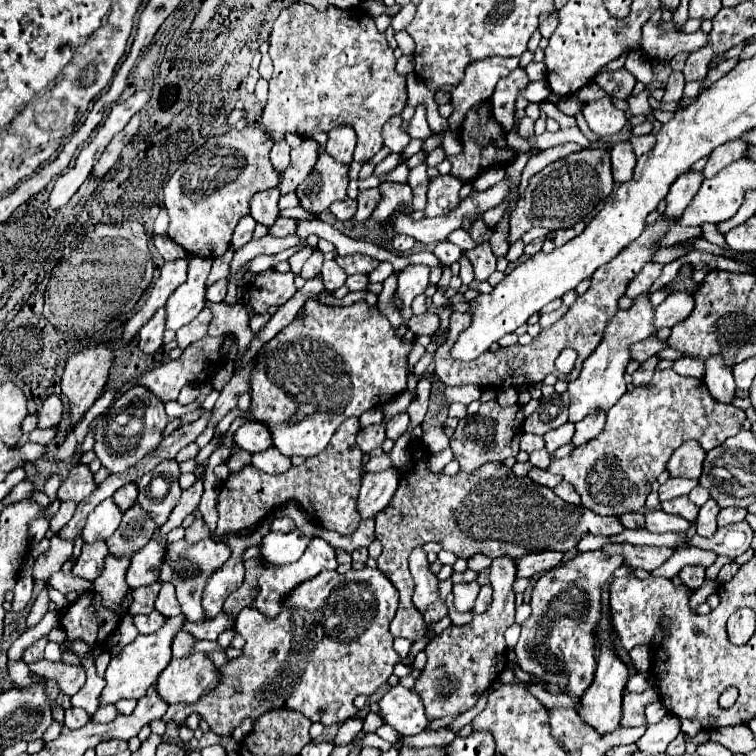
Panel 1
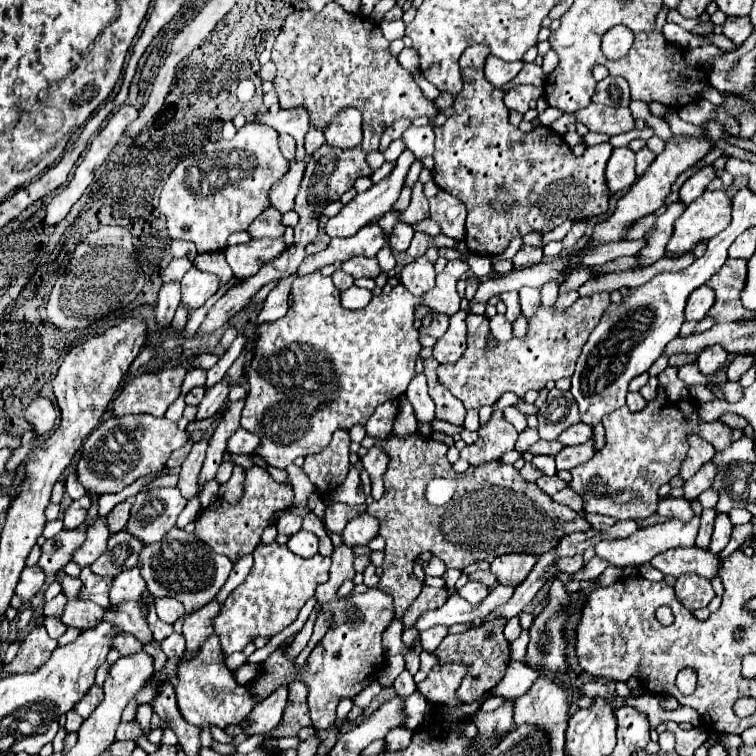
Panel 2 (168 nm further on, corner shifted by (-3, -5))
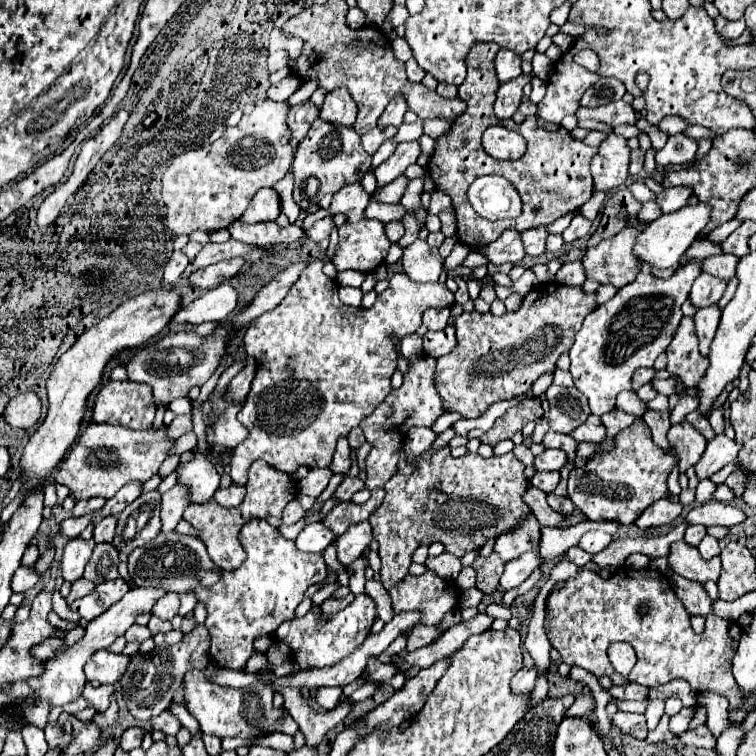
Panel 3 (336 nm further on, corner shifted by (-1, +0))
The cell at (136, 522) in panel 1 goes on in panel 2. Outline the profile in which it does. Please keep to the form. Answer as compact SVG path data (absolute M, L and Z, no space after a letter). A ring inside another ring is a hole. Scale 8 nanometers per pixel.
M120 530L110 536L106 552L92 564L92 570L94 574L116 578L120 572L138 564L138 556L142 548L144 548L144 542L140 542L130 532Z

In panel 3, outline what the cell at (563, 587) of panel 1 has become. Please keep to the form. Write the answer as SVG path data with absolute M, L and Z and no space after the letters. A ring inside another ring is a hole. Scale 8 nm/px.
M708 501L704 505L696 505L688 517L690 523L700 525L722 525L722 527L734 527L746 519L746 513L732 505L732 503L720 503L720 501Z

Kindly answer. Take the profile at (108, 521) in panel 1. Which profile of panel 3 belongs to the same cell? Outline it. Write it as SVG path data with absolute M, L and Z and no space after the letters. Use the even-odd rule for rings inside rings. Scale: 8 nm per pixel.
M70 539L68 545L64 547L64 555L62 555L62 579L68 583L74 583L82 577L86 561L90 559L90 553L94 549L94 541L84 541L84 539Z

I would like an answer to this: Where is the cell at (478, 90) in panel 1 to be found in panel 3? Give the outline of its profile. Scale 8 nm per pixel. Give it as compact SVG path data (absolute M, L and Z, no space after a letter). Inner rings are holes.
M500 49L496 55L496 75L500 79L500 83L506 83L510 79L516 79L522 69L520 69L520 55L508 49Z

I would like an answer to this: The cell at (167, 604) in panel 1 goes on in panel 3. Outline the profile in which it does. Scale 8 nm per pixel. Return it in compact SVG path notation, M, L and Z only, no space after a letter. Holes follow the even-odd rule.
M166 593L166 597L162 597L162 601L156 601L154 615L170 621L174 615L178 615L178 607L180 607L178 595L176 593Z

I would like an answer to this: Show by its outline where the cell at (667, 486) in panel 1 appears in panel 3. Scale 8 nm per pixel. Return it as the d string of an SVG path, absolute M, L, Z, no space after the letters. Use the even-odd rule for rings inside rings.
M716 435L712 441L708 441L702 459L694 465L698 477L708 479L716 471L720 471L726 463L734 461L740 449L742 449L742 445L728 439L726 435Z

